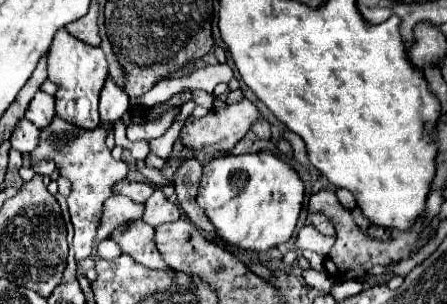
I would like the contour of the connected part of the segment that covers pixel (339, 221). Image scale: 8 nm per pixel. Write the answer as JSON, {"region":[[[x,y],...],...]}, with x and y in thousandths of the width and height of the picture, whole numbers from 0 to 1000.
{"region":[[[725,622],[725,628],[711,628],[711,635],[694,641],[689,694],[694,694],[694,701],[720,701],[720,707],[729,707],[729,714],[743,727],[747,753],[752,753],[752,799],[747,799],[747,813],[738,819],[738,839],[734,839],[729,859],[725,859],[725,878],[729,878],[729,891],[743,905],[747,924],[805,918],[805,911],[810,911],[823,885],[832,885],[837,872],[872,872],[877,859],[899,859],[899,852],[926,839],[926,799],[935,793],[935,773],[940,773],[940,760],[944,760],[944,747],[949,747],[949,720],[953,720],[953,707],[935,714],[935,734],[926,734],[926,753],[917,753],[917,760],[877,760],[877,793],[872,793],[872,799],[855,799],[855,793],[837,793],[837,786],[819,780],[819,773],[796,747],[796,734],[792,734],[783,694],[770,688],[770,681],[756,668],[747,628]]]}

